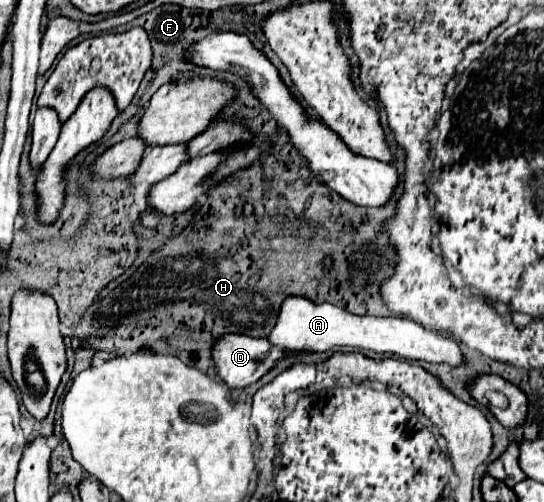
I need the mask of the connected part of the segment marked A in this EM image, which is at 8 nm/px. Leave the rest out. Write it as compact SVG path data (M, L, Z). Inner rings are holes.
M287 297L281 305L277 327L271 331L269 341L277 343L277 347L289 349L311 349L311 351L325 352L333 346L351 346L361 351L375 351L375 353L395 353L405 360L431 361L431 363L447 363L447 365L461 365L463 353L457 343L445 339L440 332L423 329L421 325L413 323L405 317L359 317L331 303L315 305L305 297Z

